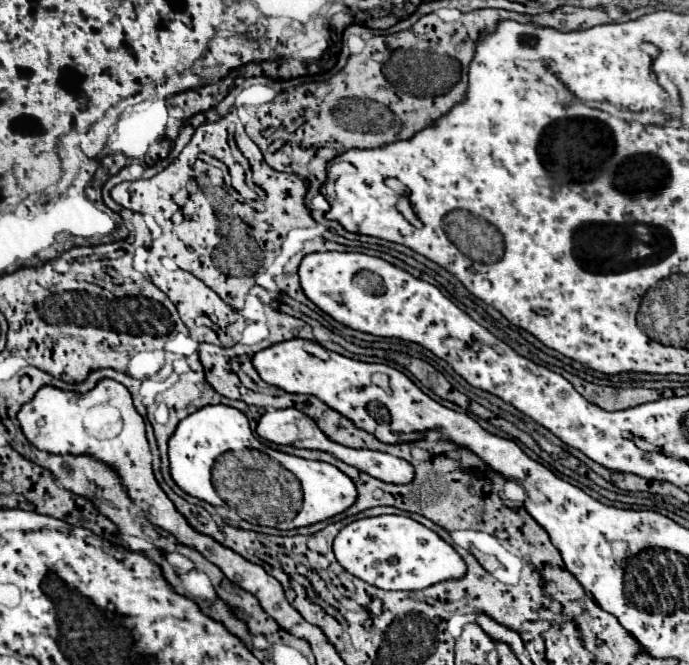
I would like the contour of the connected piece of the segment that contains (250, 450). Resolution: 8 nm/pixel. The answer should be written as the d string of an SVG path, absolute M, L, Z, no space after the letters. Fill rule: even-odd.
M226 405L202 407L202 411L188 415L170 437L168 459L170 475L182 491L214 507L230 507L254 525L276 529L308 527L346 511L358 495L352 479L334 465L286 455L260 443L246 415ZM298 483L302 483L304 503L298 499Z

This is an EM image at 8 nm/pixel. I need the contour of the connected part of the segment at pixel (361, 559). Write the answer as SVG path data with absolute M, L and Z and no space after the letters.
M380 515L348 523L334 539L334 553L346 571L380 589L418 591L466 575L466 563L450 543L402 515Z

